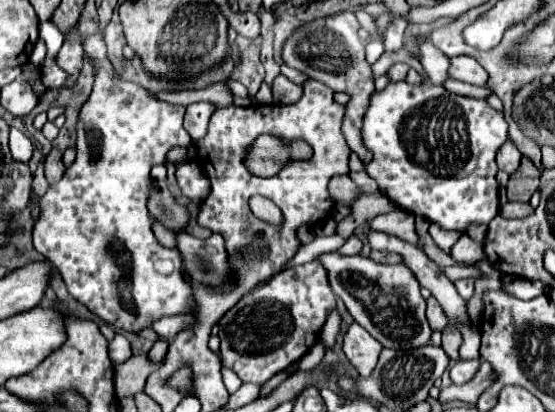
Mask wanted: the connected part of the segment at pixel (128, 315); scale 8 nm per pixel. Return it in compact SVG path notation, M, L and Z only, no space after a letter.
M101 33L85 39L85 53L95 65L95 83L77 123L77 157L67 167L63 179L51 185L39 199L41 217L33 229L33 245L59 269L69 295L105 323L137 333L151 327L151 323L163 315L195 311L195 297L183 277L179 251L159 245L151 231L153 219L147 211L151 185L149 169L157 163L165 163L169 149L189 147L189 133L183 129L185 107L157 101L143 87L131 81L121 81L107 57L107 45Z

